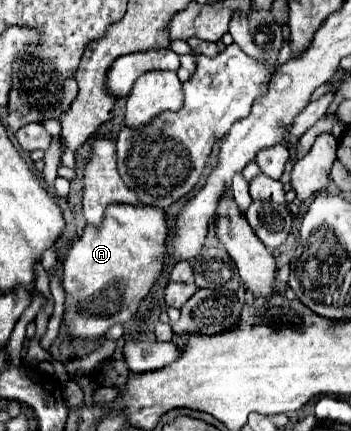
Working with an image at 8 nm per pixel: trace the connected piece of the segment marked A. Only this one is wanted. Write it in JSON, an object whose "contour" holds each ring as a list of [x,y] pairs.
{"contour":[[[109,206],[101,230],[85,228],[63,262],[61,286],[65,290],[65,308],[71,308],[71,318],[63,318],[63,326],[69,338],[93,342],[111,326],[133,318],[137,302],[145,298],[161,274],[165,236],[167,218],[161,208],[151,206]]]}

